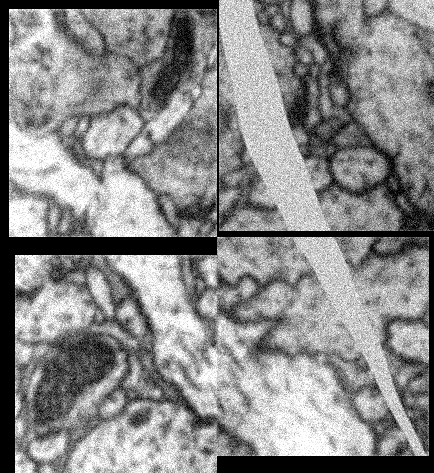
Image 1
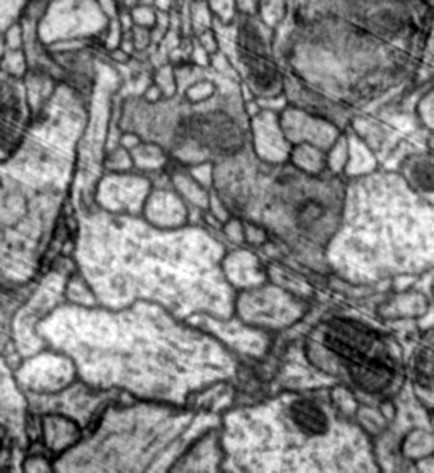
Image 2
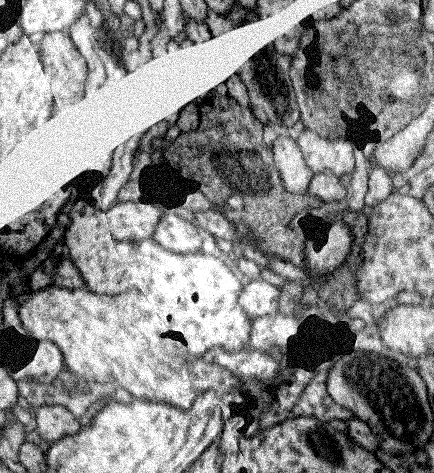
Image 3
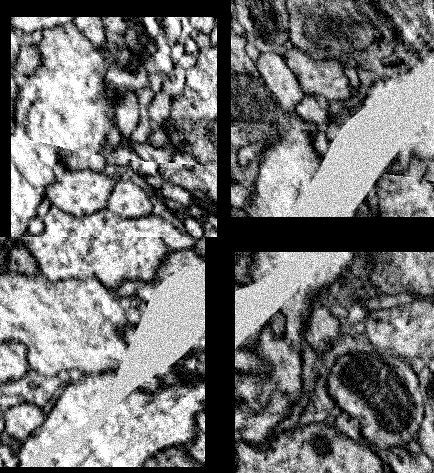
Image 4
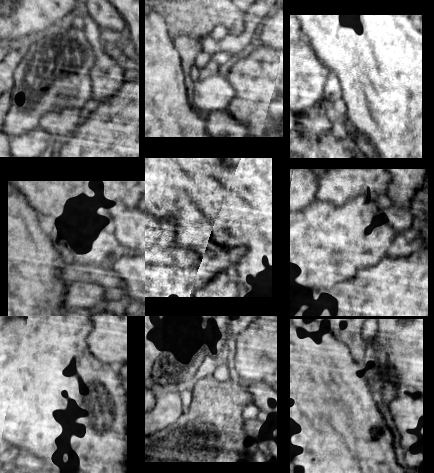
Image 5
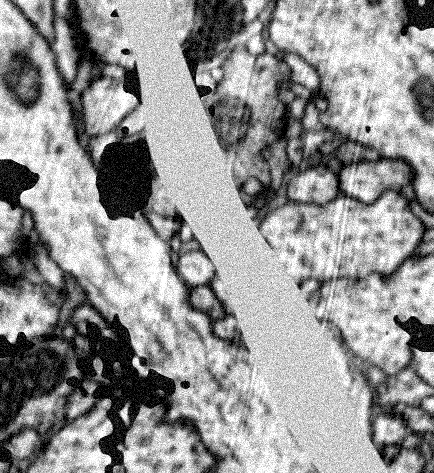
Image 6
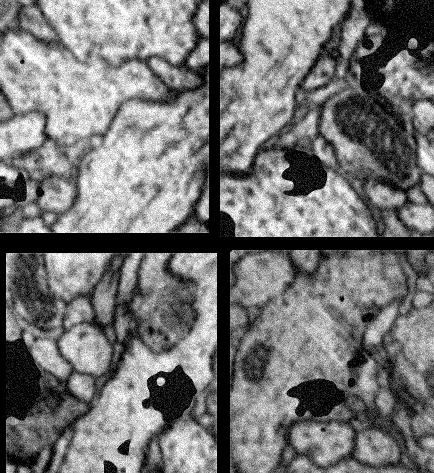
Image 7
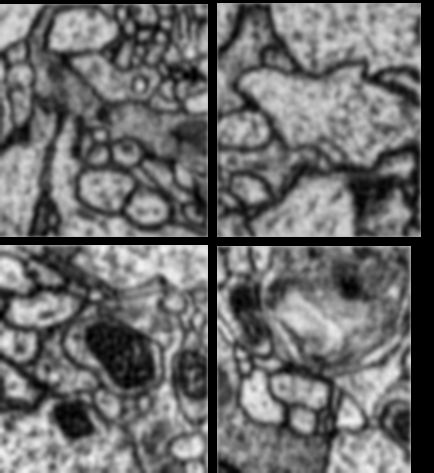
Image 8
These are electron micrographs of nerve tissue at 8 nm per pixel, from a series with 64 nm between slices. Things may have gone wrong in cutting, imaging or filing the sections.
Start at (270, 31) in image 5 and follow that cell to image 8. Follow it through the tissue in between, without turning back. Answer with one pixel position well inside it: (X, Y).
(147, 209)

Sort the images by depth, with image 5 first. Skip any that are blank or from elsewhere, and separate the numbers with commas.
5, 6, 7, 1, 4, 3, 2, 8

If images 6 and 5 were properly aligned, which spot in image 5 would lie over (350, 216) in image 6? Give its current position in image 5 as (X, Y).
(318, 224)

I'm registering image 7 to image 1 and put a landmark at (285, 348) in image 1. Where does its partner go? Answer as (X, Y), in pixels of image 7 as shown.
(132, 134)

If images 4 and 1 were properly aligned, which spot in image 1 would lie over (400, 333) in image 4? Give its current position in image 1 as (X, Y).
(60, 314)

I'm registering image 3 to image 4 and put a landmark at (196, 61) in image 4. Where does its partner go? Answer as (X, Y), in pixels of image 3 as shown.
(210, 101)

